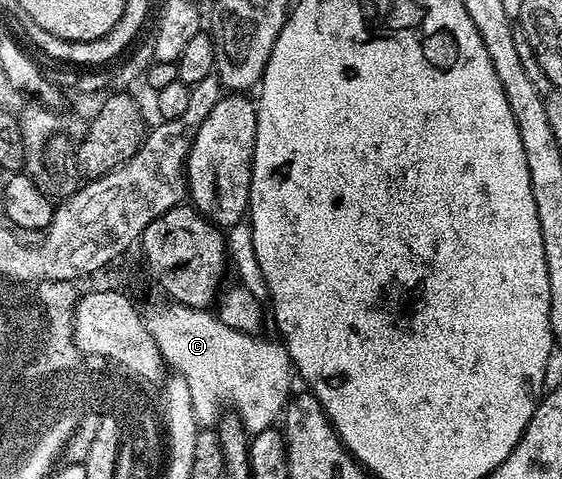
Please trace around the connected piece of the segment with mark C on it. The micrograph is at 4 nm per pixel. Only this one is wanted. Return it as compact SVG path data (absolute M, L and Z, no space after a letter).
M174 301L162 302L144 308L144 327L159 347L166 366L187 381L197 425L214 426L221 409L231 405L248 434L272 428L292 392L292 361L284 344L263 335L237 332L208 310L189 308Z

